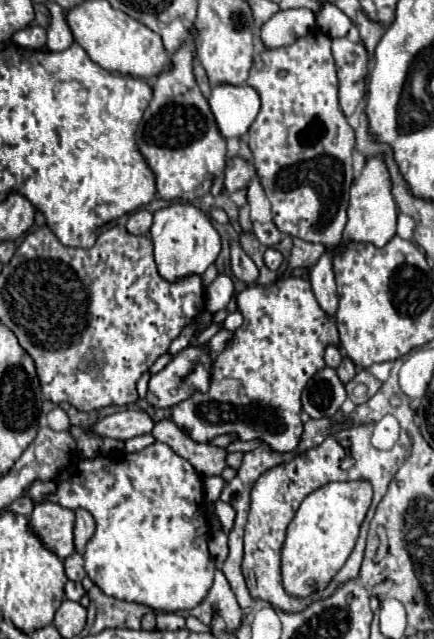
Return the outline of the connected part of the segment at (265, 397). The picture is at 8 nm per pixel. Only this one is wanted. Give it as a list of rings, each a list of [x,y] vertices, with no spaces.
[[[287,276],[275,284],[247,286],[235,296],[235,300],[243,316],[243,324],[233,332],[233,338],[225,344],[223,352],[213,360],[211,388],[207,392],[195,392],[187,400],[173,406],[171,420],[195,442],[209,442],[219,434],[235,434],[243,442],[261,440],[279,454],[293,452],[303,436],[301,392],[309,378],[325,368],[325,346],[339,344],[335,320],[325,316],[311,292],[309,280],[305,278]]]

